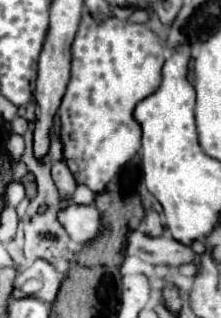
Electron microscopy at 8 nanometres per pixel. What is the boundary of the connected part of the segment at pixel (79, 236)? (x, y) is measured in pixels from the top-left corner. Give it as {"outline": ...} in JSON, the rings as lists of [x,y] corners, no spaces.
{"outline":[[[69,203],[65,209],[57,211],[57,221],[63,225],[67,235],[79,245],[85,245],[85,241],[97,237],[97,229],[101,229],[101,217],[95,205]]]}

